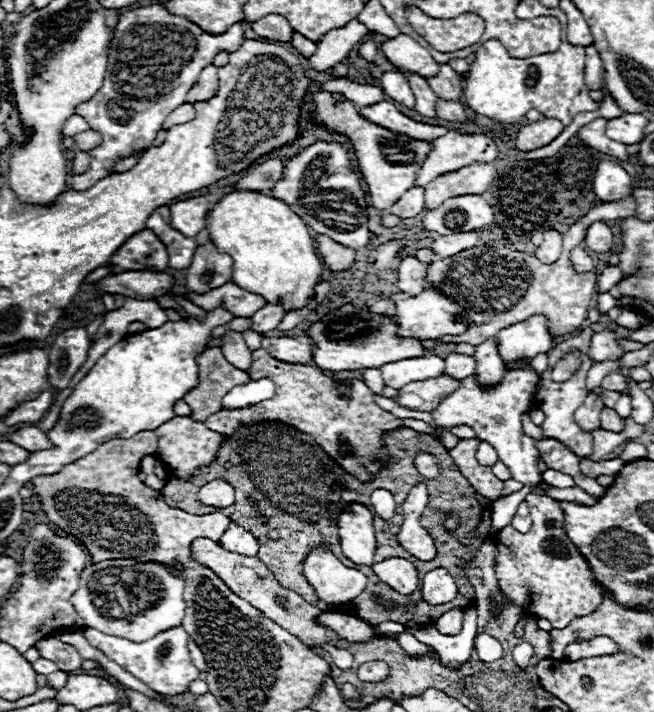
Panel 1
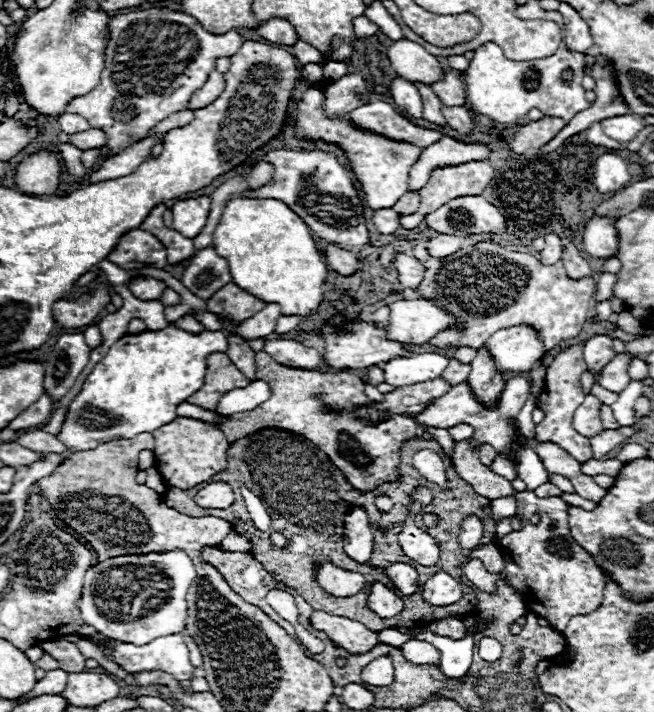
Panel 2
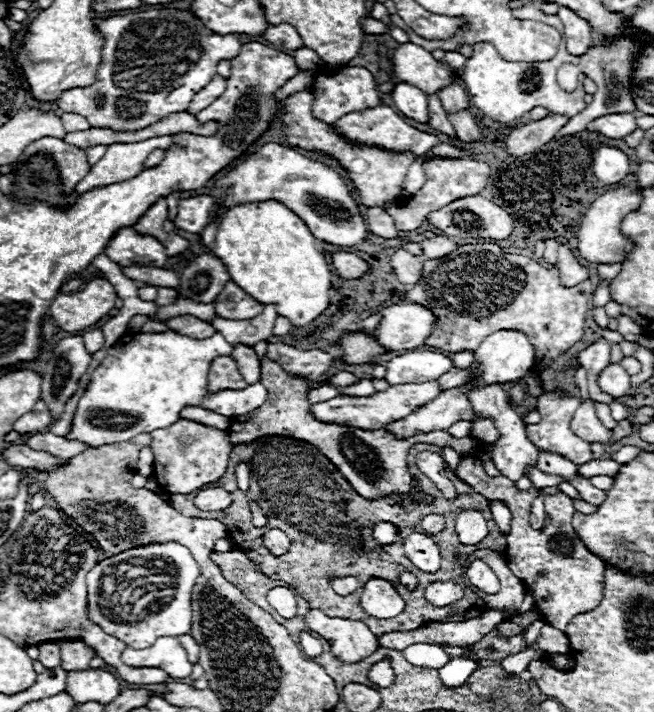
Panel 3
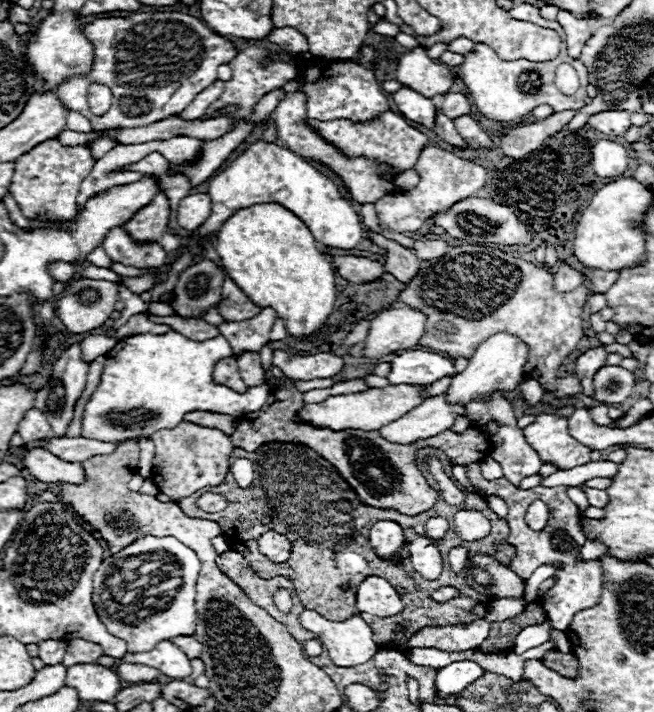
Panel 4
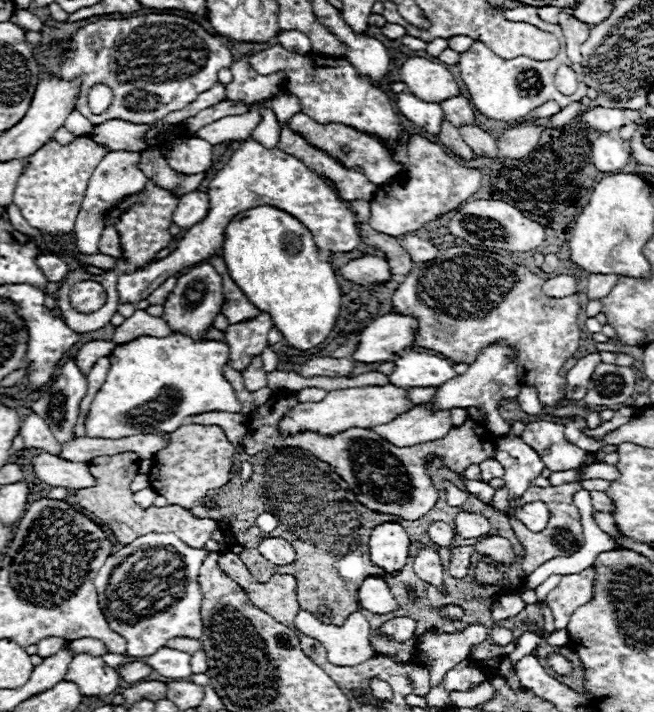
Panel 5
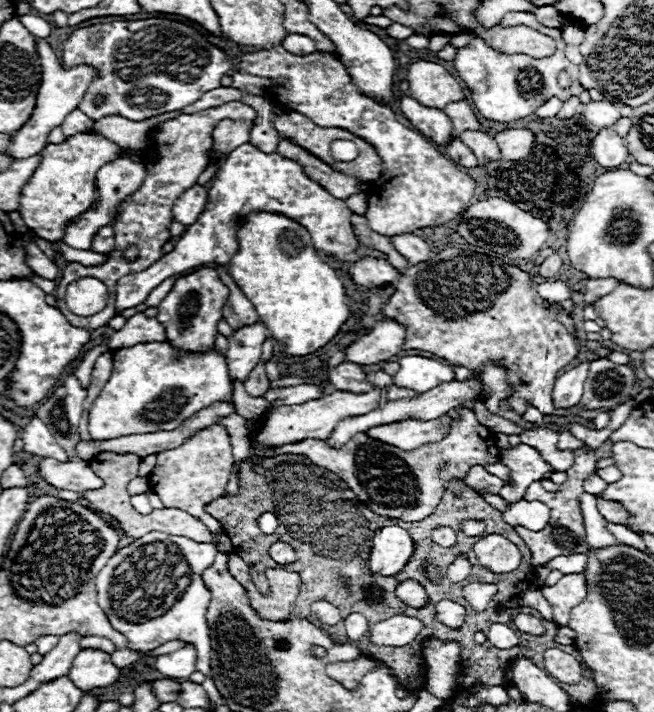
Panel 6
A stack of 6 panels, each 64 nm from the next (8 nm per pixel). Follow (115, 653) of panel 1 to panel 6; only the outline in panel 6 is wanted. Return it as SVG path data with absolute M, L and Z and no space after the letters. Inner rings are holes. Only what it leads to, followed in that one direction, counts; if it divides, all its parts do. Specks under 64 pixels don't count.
M186 646L186 648L172 652L172 654L156 656L154 668L168 678L188 680L188 676L194 672L194 660L196 660L196 650L192 646Z

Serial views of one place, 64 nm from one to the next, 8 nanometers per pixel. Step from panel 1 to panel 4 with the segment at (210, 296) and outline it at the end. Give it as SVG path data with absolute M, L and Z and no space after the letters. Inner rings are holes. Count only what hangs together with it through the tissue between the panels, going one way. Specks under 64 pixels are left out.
M226 278L226 284L222 288L222 300L216 308L224 320L248 320L262 310L230 278Z

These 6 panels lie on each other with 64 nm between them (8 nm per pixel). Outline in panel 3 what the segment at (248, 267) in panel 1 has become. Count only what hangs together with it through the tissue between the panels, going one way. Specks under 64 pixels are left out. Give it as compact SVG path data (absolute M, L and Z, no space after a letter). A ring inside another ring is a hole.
M264 200L228 208L220 220L212 250L226 264L234 284L238 284L246 294L254 296L254 300L260 304L276 304L278 314L286 316L294 326L306 326L326 310L332 276L330 266L326 258L316 250L316 238L308 226L282 202Z

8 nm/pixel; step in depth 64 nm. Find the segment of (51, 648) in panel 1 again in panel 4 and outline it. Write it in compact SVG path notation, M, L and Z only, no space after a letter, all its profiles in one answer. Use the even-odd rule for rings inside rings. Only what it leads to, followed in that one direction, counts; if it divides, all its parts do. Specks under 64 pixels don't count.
M70 640L66 654L64 654L64 666L74 666L74 664L88 664L94 662L102 656L102 648L98 644L90 644L88 640Z

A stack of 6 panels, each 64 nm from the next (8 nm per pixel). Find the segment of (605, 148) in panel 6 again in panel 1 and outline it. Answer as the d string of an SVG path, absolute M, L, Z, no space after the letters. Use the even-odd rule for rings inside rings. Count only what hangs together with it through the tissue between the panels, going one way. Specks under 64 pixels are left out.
M602 160L596 168L592 190L598 202L618 202L630 196L630 174L614 160Z

